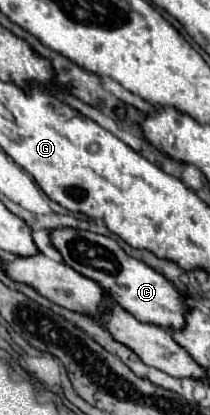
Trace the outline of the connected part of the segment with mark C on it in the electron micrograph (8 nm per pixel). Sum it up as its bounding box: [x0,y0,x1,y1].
[50,229,188,329]

